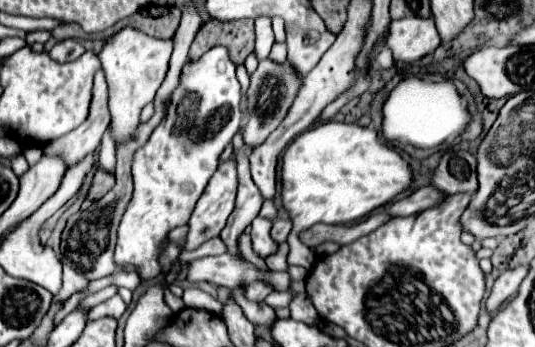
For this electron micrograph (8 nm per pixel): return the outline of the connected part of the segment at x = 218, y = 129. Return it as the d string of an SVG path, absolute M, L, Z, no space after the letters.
M225 46L207 50L199 60L185 62L177 88L165 102L165 114L145 146L133 154L133 194L117 226L115 262L136 267L142 280L161 274L159 254L167 232L183 226L219 166L219 154L241 126L241 86Z

